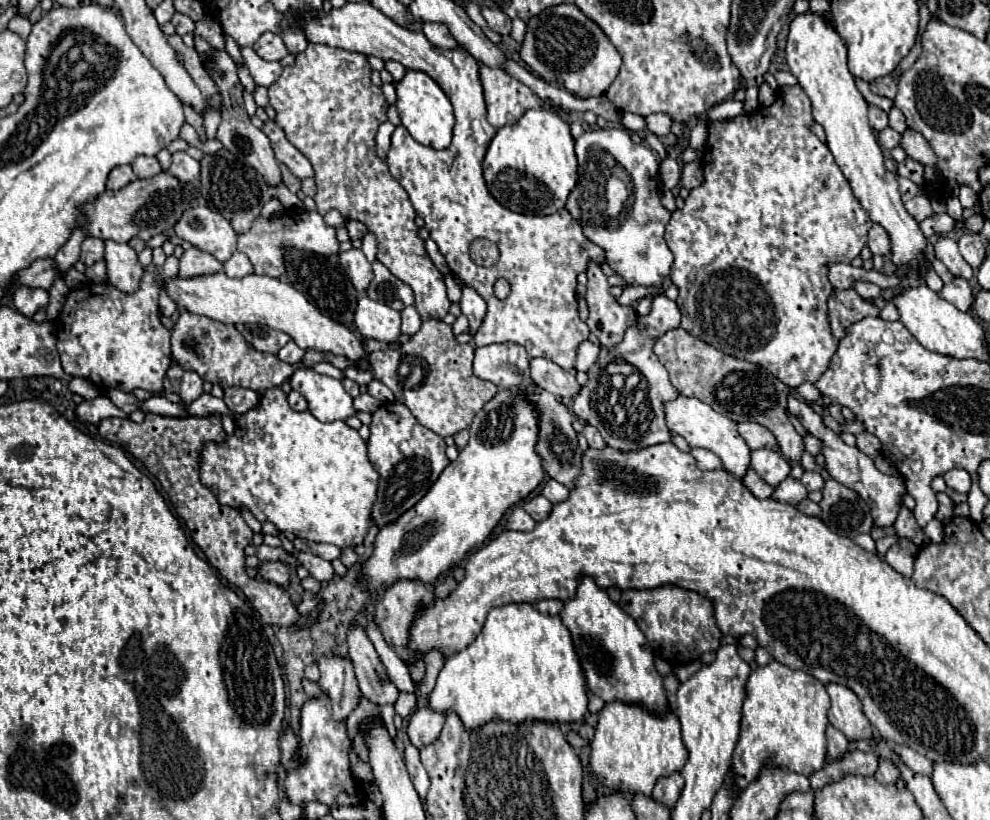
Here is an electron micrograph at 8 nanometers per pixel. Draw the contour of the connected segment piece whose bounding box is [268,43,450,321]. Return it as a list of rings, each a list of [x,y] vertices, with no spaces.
[[[308,43],[308,47],[298,53],[296,63],[292,67],[284,67],[282,77],[268,89],[270,105],[276,109],[276,123],[286,131],[288,141],[302,151],[314,171],[316,171],[316,185],[318,191],[314,201],[318,205],[318,213],[324,215],[330,209],[338,209],[346,219],[358,219],[366,223],[368,231],[372,231],[378,239],[378,261],[382,261],[392,275],[402,279],[414,291],[414,307],[418,309],[422,321],[426,319],[444,319],[450,309],[450,299],[446,297],[446,285],[442,273],[430,261],[424,241],[418,237],[418,227],[414,223],[414,207],[410,203],[408,193],[400,187],[400,183],[390,175],[386,161],[378,159],[376,155],[376,131],[380,123],[386,121],[388,103],[380,91],[370,81],[370,65],[366,55],[334,49],[328,45]]]

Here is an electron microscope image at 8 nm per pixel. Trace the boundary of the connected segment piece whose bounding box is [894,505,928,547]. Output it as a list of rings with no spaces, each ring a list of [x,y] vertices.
[[[904,505],[900,507],[900,513],[898,513],[898,519],[894,523],[894,529],[898,533],[898,537],[906,537],[910,541],[914,541],[918,547],[928,543],[928,537],[924,535],[924,531],[918,527],[912,511],[908,511]]]

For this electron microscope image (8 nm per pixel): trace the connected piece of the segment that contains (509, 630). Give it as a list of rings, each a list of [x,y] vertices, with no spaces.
[[[508,603],[490,609],[478,637],[466,649],[446,657],[428,707],[456,713],[466,729],[490,721],[580,723],[588,713],[588,697],[578,655],[560,617],[542,615],[530,603]]]

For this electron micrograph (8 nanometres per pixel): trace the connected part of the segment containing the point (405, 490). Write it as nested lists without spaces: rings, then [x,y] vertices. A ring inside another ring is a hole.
[[[384,403],[376,413],[372,413],[368,457],[374,469],[380,473],[378,499],[372,507],[372,517],[378,527],[396,521],[404,511],[418,503],[426,491],[434,485],[438,475],[450,463],[446,457],[446,443],[440,435],[426,429],[402,403]]]

